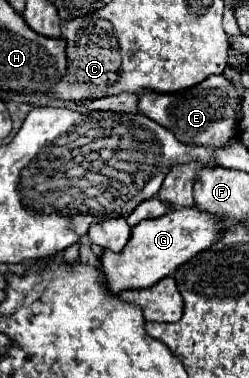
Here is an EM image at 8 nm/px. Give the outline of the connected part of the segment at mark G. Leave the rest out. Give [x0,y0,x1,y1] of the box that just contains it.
[100,209,222,295]

